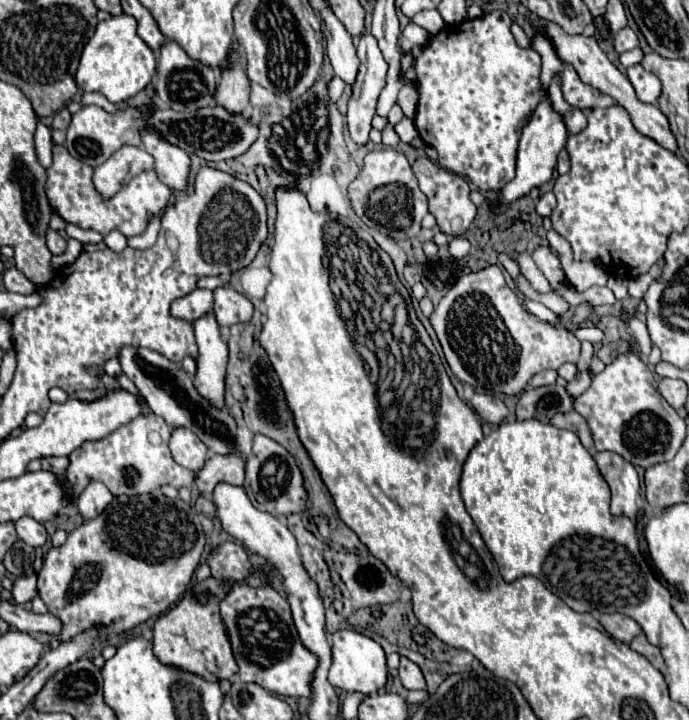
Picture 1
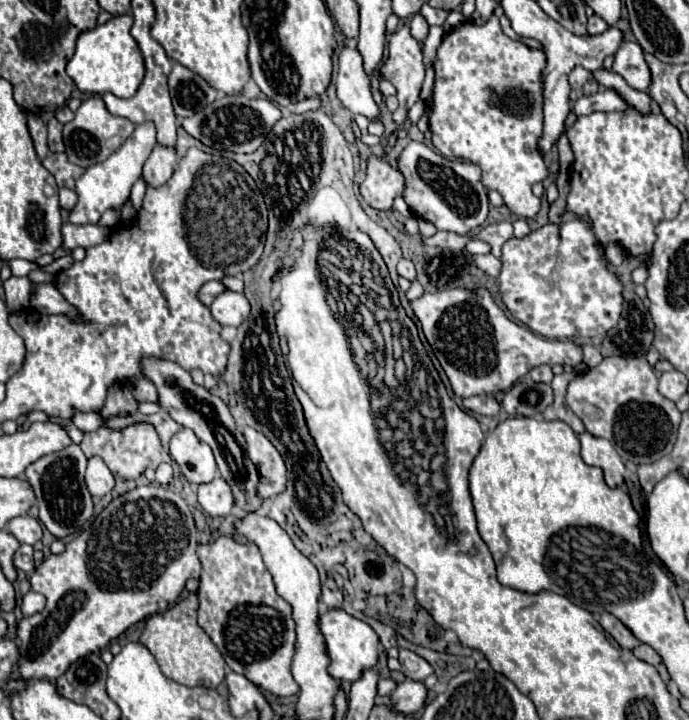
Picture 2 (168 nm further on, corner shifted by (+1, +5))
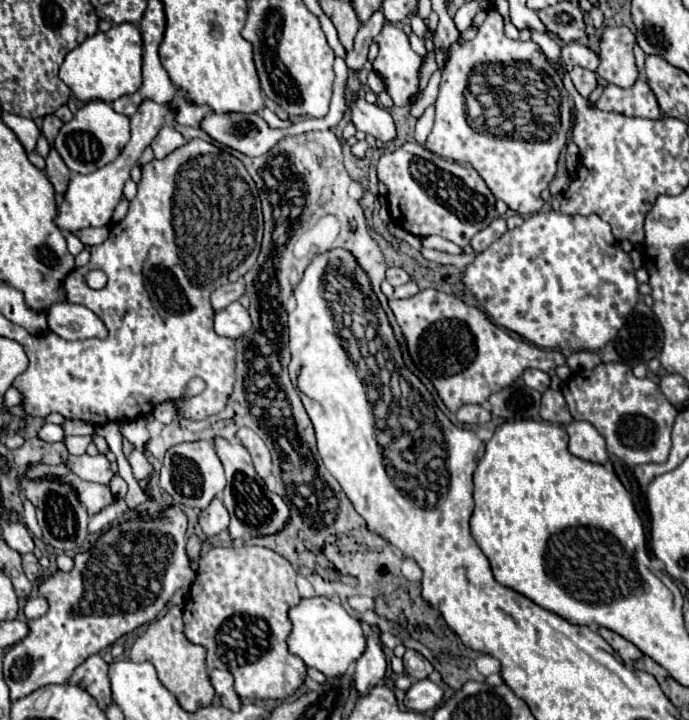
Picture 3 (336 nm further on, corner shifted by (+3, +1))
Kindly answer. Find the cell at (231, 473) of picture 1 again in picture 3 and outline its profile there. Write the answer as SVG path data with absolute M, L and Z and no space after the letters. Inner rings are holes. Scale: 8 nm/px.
M216 498L208 508L200 512L200 526L208 538L222 534L228 528L228 522L230 522L230 516L220 498Z

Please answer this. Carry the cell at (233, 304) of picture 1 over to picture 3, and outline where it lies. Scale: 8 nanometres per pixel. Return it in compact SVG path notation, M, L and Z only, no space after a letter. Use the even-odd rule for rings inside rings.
M232 302L228 308L216 312L214 316L214 330L220 336L238 340L252 328L250 314L240 302Z

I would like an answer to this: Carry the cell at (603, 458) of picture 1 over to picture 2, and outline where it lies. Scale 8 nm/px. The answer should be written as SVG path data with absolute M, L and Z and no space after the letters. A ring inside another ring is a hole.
M588 432L580 434L580 442L582 442L582 460L588 466L602 468L604 480L610 488L622 488L626 468L624 468L622 458L614 450L614 446L608 440L602 440Z

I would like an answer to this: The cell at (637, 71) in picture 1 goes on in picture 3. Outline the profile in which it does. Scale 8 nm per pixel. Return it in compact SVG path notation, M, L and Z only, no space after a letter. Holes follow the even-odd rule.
M626 26L604 28L600 36L600 66L596 74L608 84L628 88L638 78L638 68L634 64L634 42L636 36Z

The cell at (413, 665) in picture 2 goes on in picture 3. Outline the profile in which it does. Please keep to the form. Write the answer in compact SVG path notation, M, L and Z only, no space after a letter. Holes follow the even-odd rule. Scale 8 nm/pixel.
M406 650L404 654L404 668L406 668L406 674L412 676L414 680L424 680L432 674L432 664L416 650Z

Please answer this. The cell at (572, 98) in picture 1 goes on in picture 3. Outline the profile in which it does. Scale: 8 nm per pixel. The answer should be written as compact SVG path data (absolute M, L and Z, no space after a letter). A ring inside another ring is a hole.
M576 66L576 68L570 70L570 78L572 78L576 90L578 90L584 98L588 98L588 94L596 88L596 74L594 74L592 70L586 70L586 68Z

